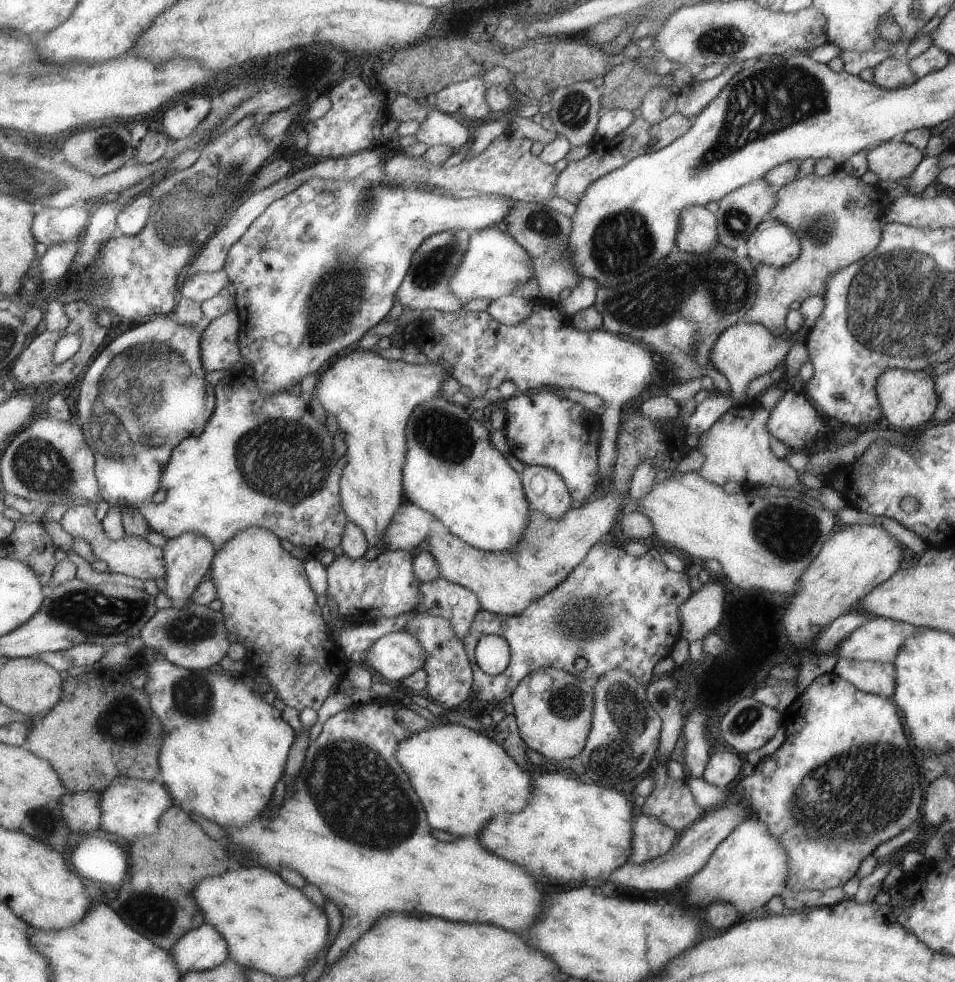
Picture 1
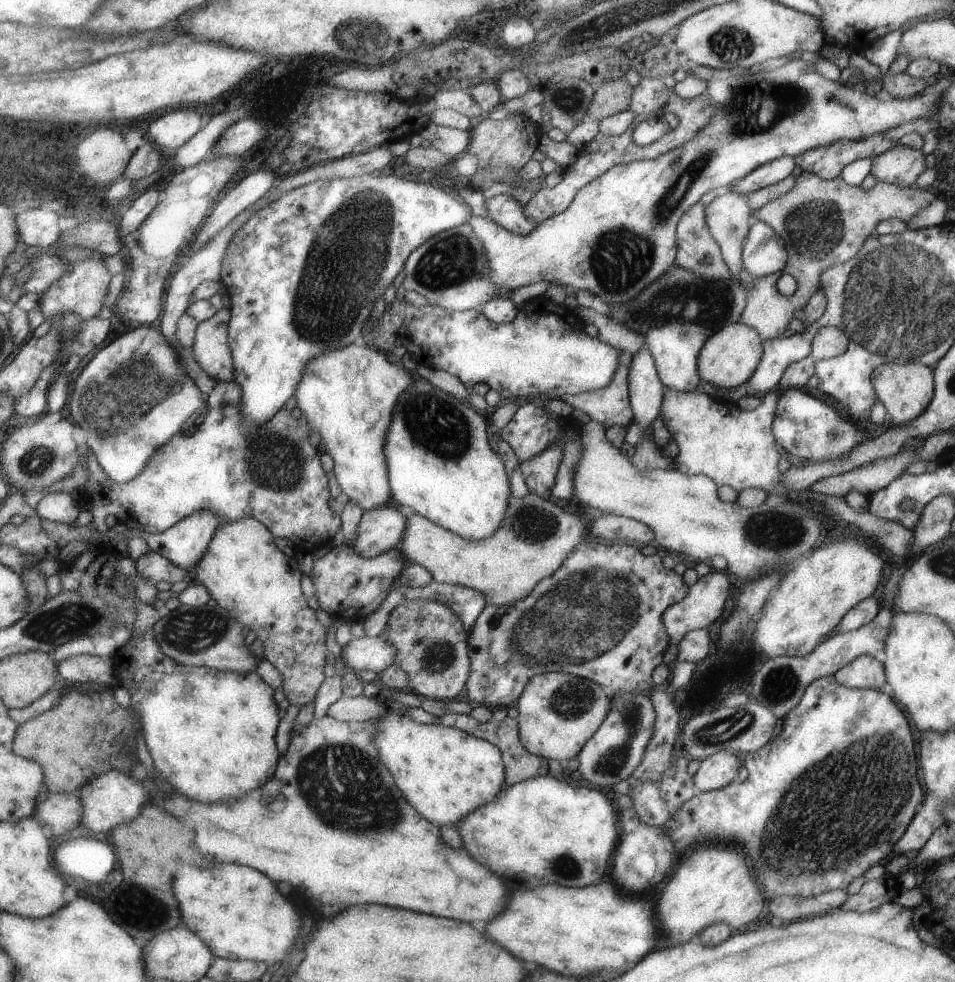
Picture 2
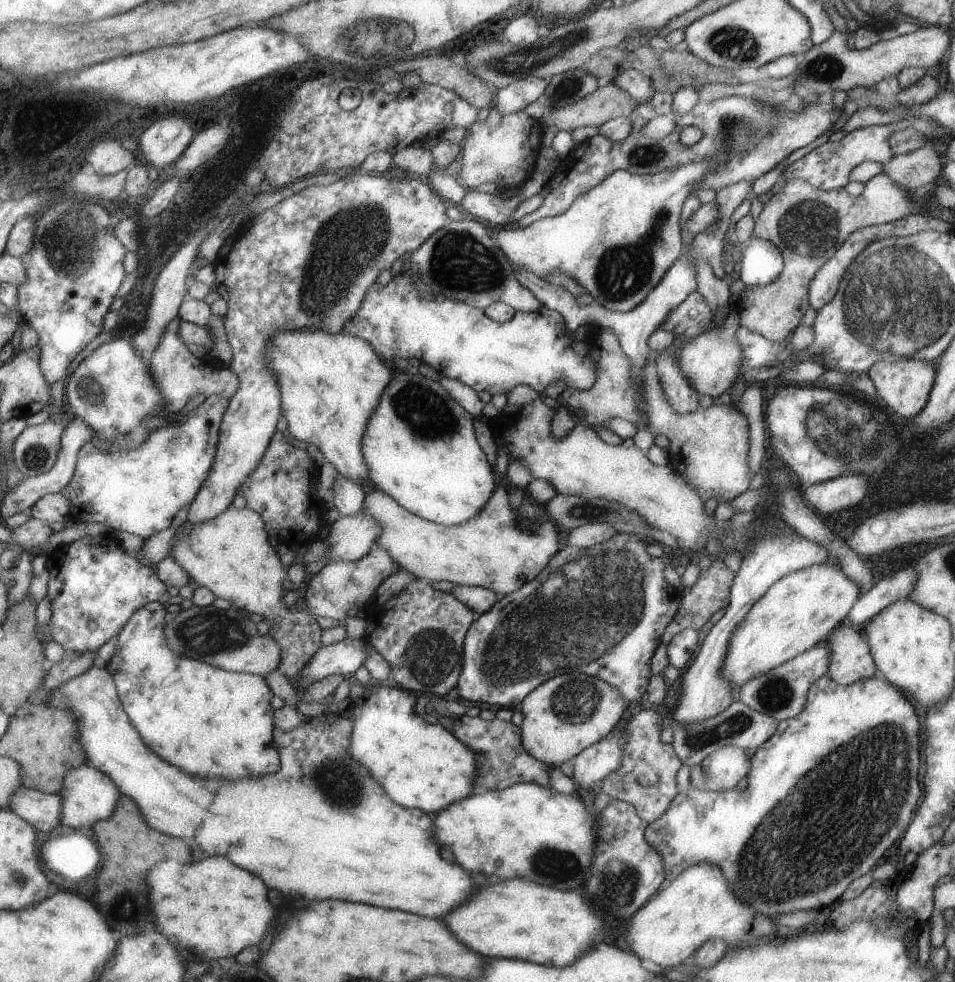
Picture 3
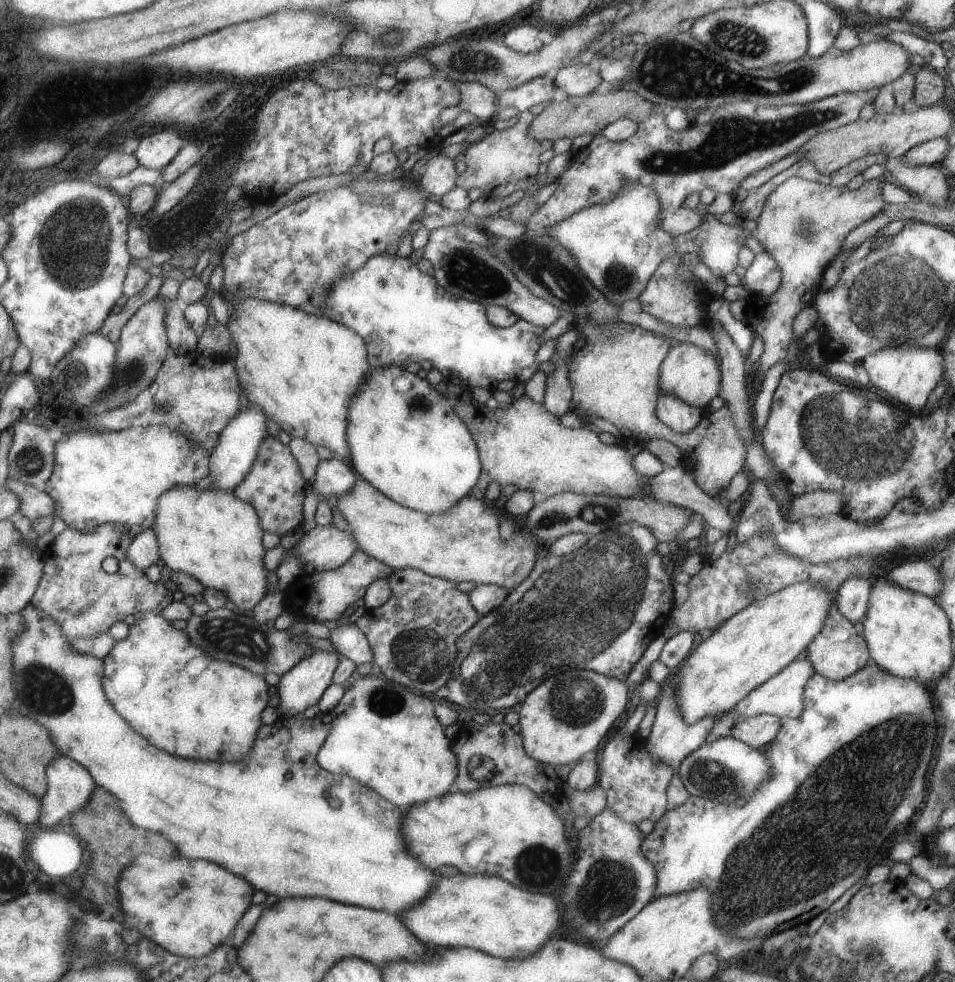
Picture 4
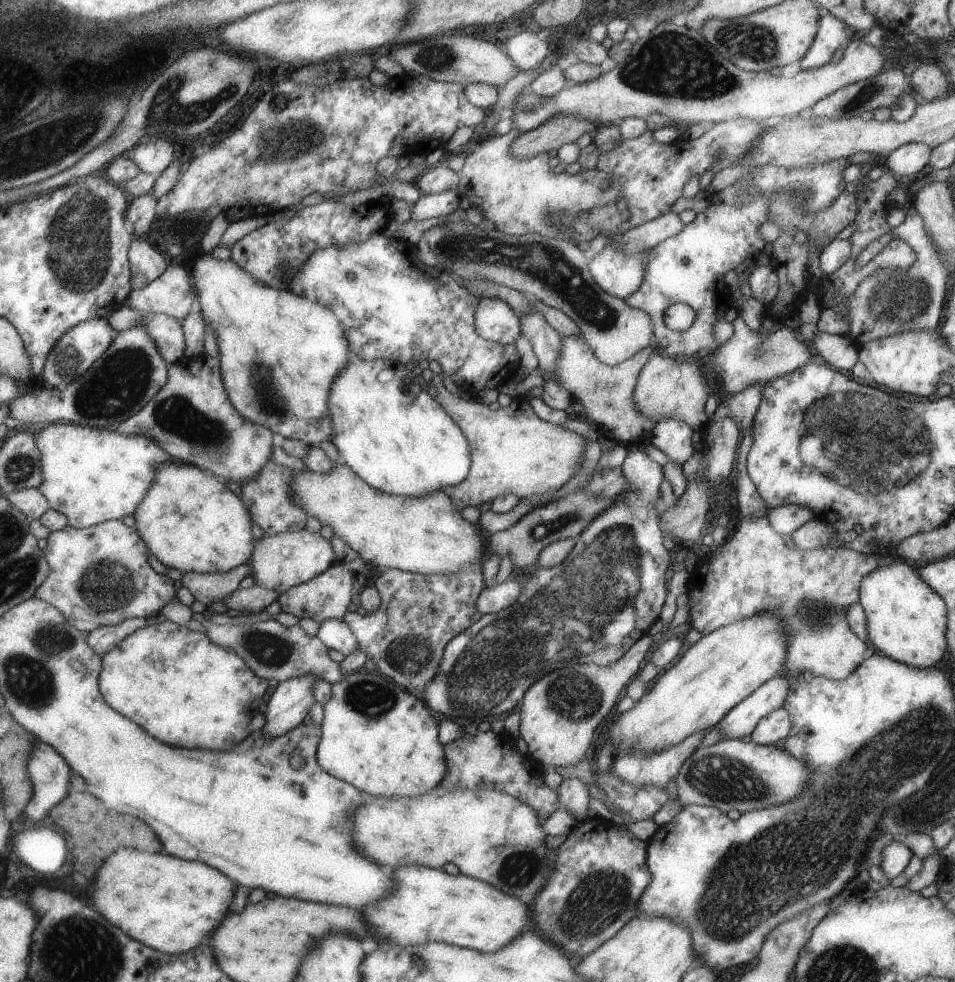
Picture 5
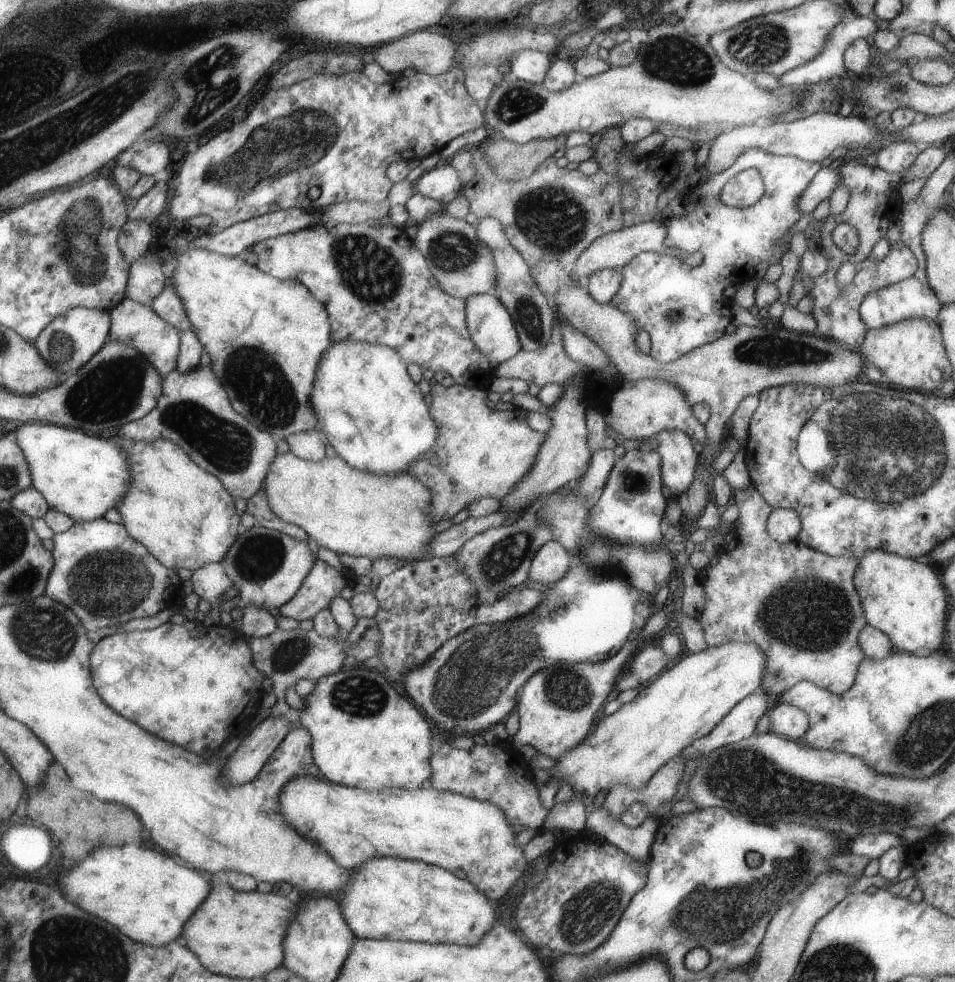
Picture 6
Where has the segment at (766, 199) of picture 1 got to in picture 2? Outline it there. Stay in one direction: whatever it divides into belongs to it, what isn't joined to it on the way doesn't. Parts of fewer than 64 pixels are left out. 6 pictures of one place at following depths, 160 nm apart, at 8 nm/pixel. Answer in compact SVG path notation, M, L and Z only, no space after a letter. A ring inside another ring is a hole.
M732 189L719 191L712 202L705 206L705 219L709 236L717 242L720 247L721 259L727 266L729 274L733 280L739 280L739 274L742 273L741 252L742 246L747 238L747 232L753 223L752 212L748 206L747 195L741 196Z

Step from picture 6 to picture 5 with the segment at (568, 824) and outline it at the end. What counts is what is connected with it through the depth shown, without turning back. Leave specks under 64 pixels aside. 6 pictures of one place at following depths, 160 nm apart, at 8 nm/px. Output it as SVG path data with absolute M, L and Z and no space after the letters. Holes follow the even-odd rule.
M576 778L562 779L555 789L561 808L573 817L575 823L585 820L588 808L588 788Z

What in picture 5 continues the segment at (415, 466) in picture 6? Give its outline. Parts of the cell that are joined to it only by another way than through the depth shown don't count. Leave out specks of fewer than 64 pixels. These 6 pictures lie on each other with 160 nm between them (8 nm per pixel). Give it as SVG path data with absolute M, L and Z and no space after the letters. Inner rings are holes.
M433 378L432 386L435 386L434 399L453 420L455 426L459 427L469 445L470 467L467 476L455 486L441 489L458 511L466 506L478 507L496 496L507 493L515 495L518 499L524 499L547 491L557 491L574 482L574 472L578 469L583 454L584 438L574 432L564 430L559 425L541 420L533 412L525 396L515 395L507 406L499 407L494 411L473 398L468 401L460 399L458 395L455 396L453 390L446 389L445 384L441 384L439 378Z

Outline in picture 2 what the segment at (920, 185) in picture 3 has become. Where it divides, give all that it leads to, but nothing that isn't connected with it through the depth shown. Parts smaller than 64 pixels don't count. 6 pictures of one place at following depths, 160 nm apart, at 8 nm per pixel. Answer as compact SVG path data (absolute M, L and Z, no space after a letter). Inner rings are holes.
M895 145L872 159L870 174L876 181L899 187L915 186L915 180L927 168L928 155L922 150Z

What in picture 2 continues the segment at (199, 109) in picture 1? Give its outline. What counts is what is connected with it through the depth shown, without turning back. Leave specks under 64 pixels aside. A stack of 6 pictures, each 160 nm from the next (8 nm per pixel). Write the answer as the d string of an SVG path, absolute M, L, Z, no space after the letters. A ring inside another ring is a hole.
M187 107L167 110L166 114L149 124L145 138L155 144L157 151L177 151L200 130L204 122L201 122L199 114L185 108Z

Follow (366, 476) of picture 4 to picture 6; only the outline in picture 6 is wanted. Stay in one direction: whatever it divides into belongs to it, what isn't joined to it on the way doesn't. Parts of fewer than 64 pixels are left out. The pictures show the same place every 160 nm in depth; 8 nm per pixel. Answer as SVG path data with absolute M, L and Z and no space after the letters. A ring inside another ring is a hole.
M332 342L319 360L313 390L311 409L315 412L317 426L325 435L334 453L351 468L367 474L409 473L409 466L433 454L437 440L437 426L431 420L429 408L423 402L423 395L406 372L406 364L389 346L368 345L367 342Z

